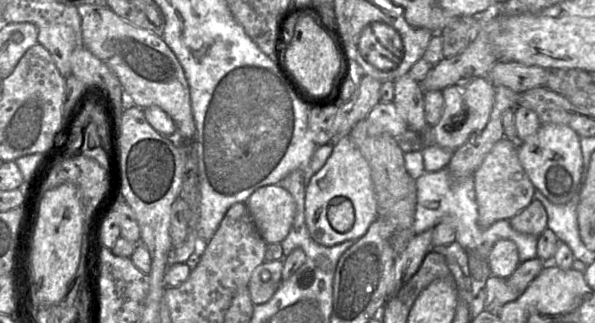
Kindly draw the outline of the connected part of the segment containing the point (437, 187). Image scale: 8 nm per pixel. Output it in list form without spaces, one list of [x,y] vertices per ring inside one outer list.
[[[422,150],[404,153],[404,162],[407,172],[416,181],[417,205],[414,218],[415,234],[434,228],[443,217],[450,216],[455,221],[455,241],[466,251],[476,252],[483,259],[488,260],[493,245],[500,239],[510,239],[516,244],[520,262],[538,257],[538,237],[513,229],[509,220],[497,220],[486,229],[479,227],[479,211],[473,176],[454,178],[447,167],[435,172],[425,171]]]

